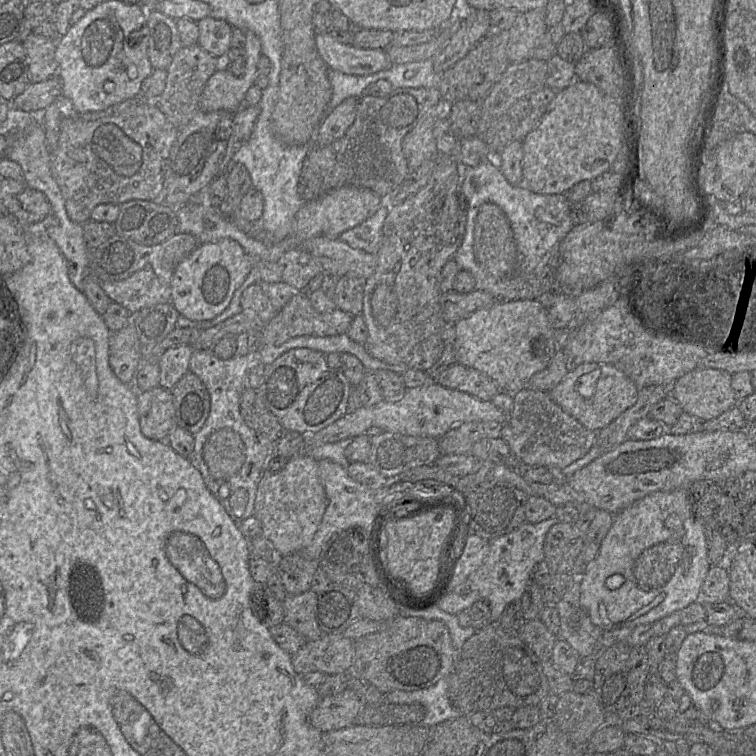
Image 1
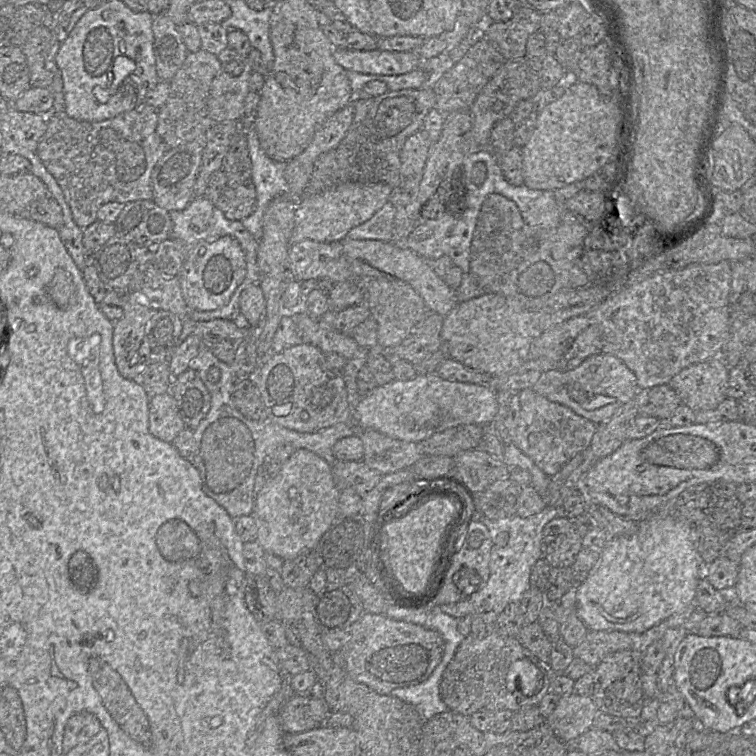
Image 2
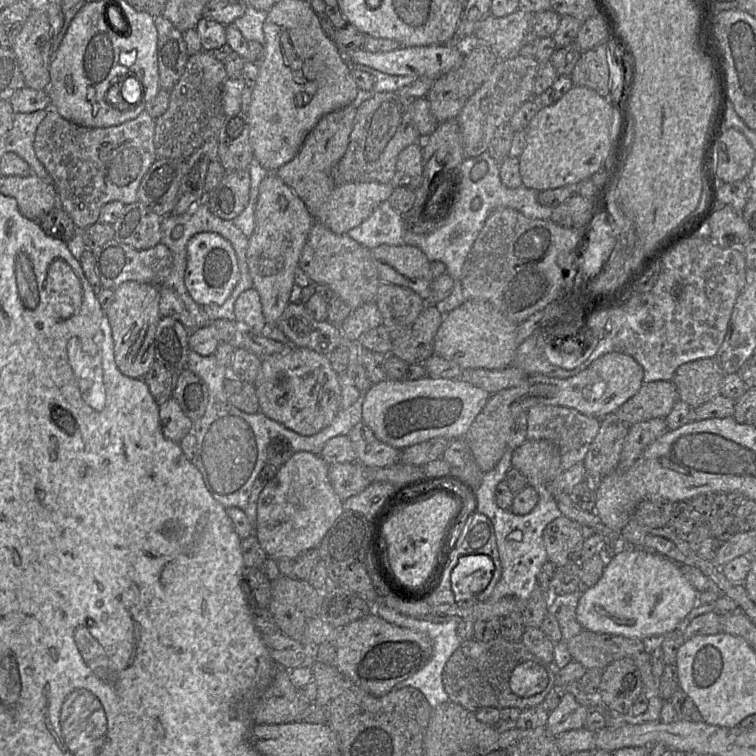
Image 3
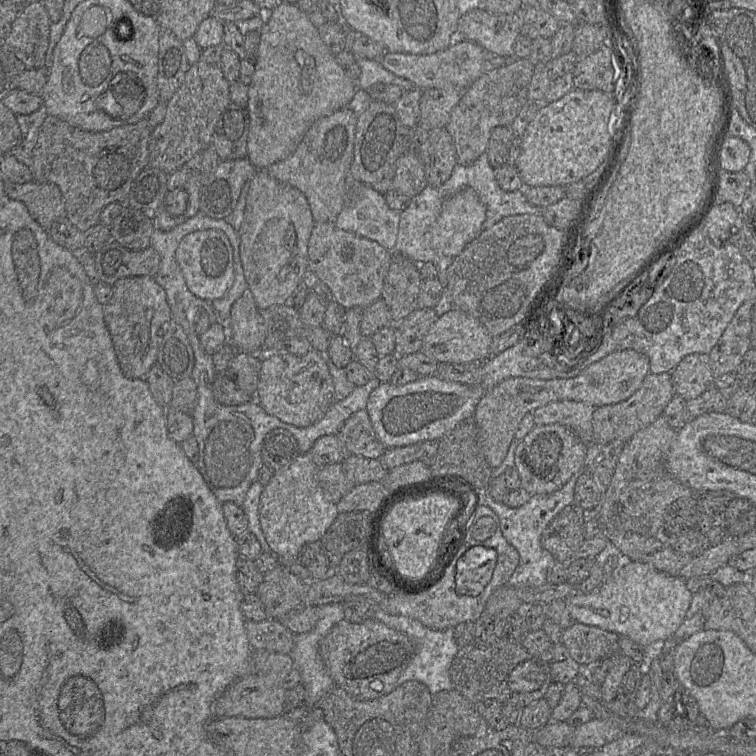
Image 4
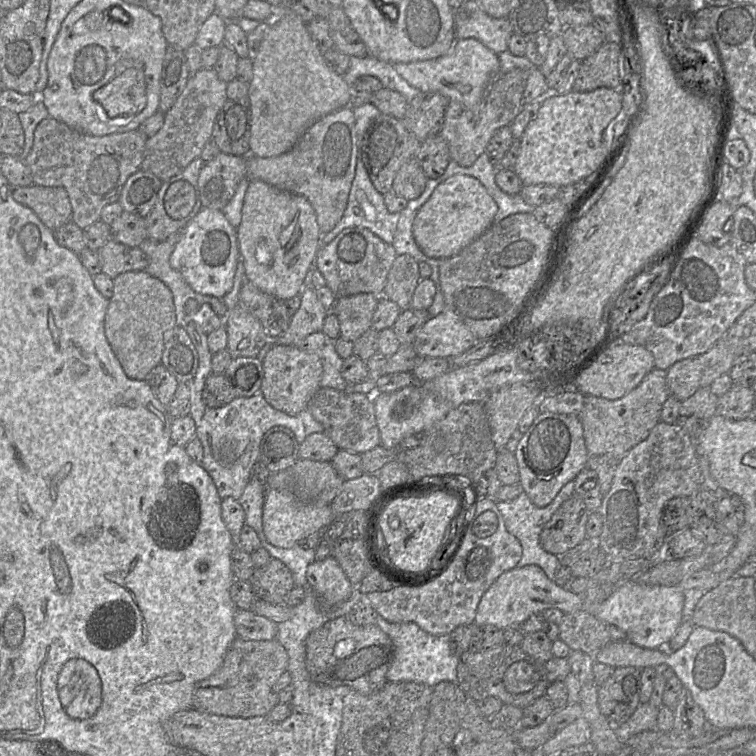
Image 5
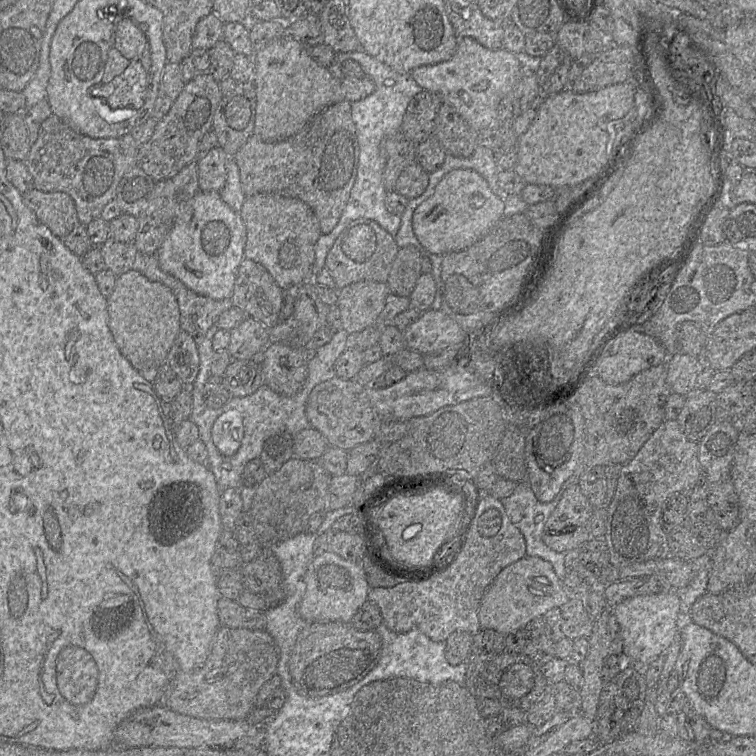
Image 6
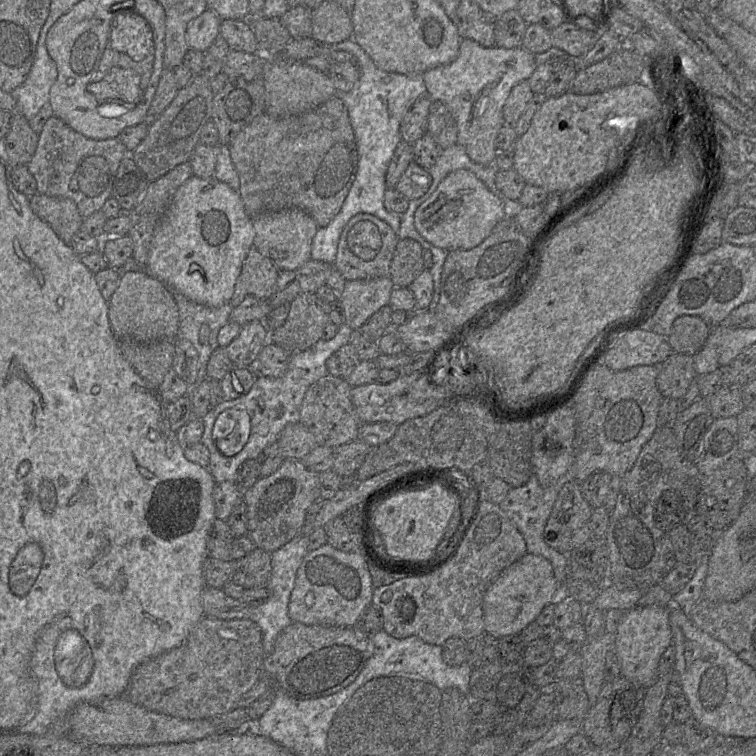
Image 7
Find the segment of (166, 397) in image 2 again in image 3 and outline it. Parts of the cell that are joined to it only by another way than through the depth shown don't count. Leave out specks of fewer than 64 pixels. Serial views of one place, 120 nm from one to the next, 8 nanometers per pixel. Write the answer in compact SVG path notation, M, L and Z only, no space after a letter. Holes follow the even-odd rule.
M173 397L159 404L159 419L164 437L171 441L179 443L185 435L193 433L193 421L185 415L180 405Z

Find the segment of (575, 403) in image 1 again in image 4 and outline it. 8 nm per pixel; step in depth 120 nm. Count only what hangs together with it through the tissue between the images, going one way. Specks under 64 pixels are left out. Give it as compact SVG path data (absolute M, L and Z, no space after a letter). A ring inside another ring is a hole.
M625 349L607 355L574 378L543 380L516 377L502 381L485 392L473 416L478 429L479 446L488 465L492 469L501 465L525 414L562 400L585 402L594 407L617 404L631 397L649 373L649 358L633 349Z

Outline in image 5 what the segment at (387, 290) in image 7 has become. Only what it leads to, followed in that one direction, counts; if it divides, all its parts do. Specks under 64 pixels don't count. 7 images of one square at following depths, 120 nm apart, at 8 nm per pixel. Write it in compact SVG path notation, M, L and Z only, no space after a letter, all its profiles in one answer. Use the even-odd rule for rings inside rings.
M360 293L337 298L334 308L339 321L340 338L354 343L371 329L379 297L371 293Z

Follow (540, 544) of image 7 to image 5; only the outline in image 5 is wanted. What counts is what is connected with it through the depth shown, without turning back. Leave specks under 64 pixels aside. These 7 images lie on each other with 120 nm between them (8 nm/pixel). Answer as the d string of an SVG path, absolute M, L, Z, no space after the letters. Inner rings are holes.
M574 481L568 482L557 494L555 499L545 508L535 506L529 497L522 492L509 502L497 501L496 506L502 514L507 531L512 534L522 547L522 557L517 568L535 565L540 567L546 576L554 581L556 571L560 566L560 557L547 553L540 545L540 534L545 524L551 519L557 509L574 494Z

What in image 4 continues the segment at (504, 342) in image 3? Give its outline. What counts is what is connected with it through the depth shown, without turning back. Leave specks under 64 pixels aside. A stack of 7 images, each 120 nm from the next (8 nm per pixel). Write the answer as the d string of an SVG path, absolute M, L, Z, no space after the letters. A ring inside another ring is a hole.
M454 308L437 318L425 336L420 352L438 363L483 362L490 357L492 340L493 337L479 320Z

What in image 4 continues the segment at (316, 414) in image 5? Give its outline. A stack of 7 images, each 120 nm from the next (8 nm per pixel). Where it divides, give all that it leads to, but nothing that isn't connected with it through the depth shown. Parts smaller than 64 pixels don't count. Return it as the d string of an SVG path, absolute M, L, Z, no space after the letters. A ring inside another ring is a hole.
M366 410L350 416L337 436L350 455L379 460L387 450L378 439Z

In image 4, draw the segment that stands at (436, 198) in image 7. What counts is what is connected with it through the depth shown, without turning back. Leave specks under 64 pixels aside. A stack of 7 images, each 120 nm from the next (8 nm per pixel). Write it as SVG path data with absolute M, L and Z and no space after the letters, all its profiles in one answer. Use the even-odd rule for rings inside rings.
M463 188L443 202L441 212L430 228L430 247L449 257L458 256L482 232L485 218L486 206L475 190Z

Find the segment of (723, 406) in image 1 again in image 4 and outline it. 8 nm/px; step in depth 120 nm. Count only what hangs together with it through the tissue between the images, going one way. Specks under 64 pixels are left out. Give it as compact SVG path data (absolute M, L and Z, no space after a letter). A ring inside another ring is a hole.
M700 353L684 357L671 371L671 377L675 395L686 401L695 399L715 382L709 355Z

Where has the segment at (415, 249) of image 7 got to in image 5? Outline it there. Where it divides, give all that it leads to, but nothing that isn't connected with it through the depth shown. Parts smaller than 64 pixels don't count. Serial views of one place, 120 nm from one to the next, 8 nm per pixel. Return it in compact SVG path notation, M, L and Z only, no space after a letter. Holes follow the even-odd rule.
M397 255L388 272L382 296L406 310L421 280L418 262L409 255Z

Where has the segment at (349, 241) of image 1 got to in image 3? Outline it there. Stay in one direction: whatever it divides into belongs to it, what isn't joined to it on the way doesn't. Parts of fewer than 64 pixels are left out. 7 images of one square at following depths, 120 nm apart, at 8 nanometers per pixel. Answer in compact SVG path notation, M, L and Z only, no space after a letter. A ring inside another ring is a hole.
M386 200L365 221L346 234L360 245L373 249L379 245L403 244L403 230L404 216Z

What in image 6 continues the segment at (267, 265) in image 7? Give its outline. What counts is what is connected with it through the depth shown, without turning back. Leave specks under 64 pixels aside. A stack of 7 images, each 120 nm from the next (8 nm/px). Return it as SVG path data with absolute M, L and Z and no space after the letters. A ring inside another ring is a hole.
M244 258L231 295L232 307L271 329L279 322L284 293L261 264Z

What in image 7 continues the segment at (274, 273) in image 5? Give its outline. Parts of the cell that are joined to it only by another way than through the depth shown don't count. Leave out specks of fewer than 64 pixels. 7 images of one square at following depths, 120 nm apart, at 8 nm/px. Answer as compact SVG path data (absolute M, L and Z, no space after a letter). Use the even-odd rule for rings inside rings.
M288 208L263 212L253 216L252 222L253 247L269 258L280 272L296 270L311 259L311 245L318 226L306 211L299 208Z

